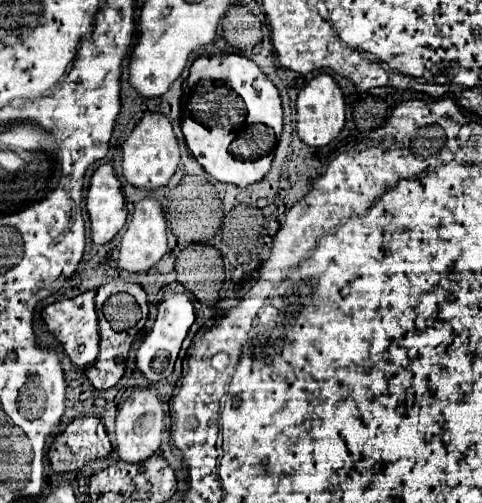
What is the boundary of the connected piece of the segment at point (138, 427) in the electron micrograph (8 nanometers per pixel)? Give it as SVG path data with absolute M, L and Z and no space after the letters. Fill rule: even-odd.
M149 388L135 390L133 396L117 412L115 444L117 444L119 460L125 460L129 464L141 464L141 462L149 460L161 444L163 424L165 424L165 414L163 414L163 404L161 404L157 392L149 390Z

